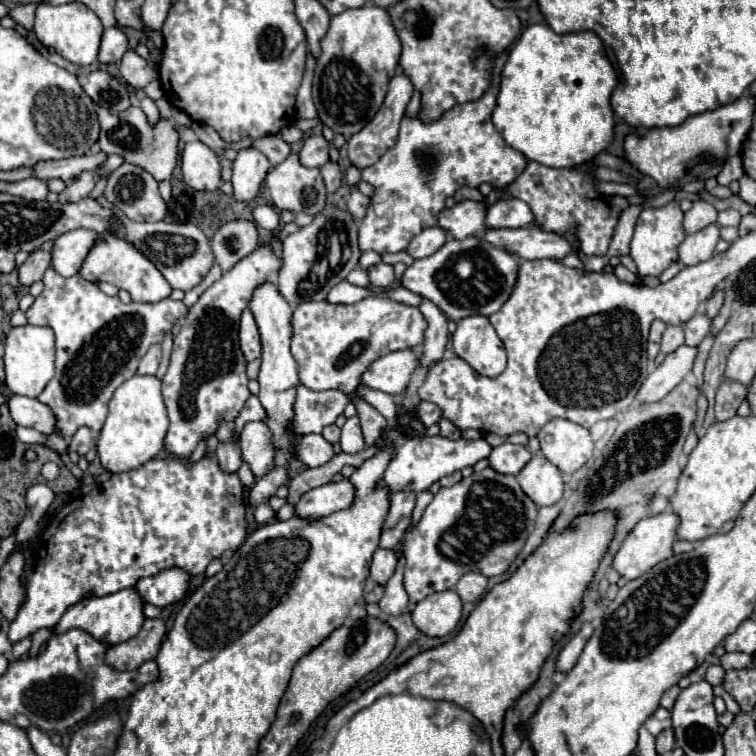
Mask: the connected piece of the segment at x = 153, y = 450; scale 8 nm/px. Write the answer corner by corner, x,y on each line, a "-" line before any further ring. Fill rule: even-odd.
141,376
125,380
109,402
109,414
97,440
97,454
105,470
125,472
139,468
163,450
163,438
169,428
167,408
161,396
161,380
157,376

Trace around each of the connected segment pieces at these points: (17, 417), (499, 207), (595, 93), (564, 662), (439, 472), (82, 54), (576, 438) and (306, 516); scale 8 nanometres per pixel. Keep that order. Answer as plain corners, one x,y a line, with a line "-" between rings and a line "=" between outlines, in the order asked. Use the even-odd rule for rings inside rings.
11,396
7,404
11,410
11,418
19,426
37,428
43,434
55,432
55,416
51,414
51,408
41,404
39,400
27,396
=
517,198
499,200
487,210
485,228
527,228
533,222
531,208
=
547,24
529,26
509,50
509,58
501,72
497,106
493,124
503,140
527,160
535,160
547,168
569,168
593,160
613,140
611,92
617,86
617,74
611,68
601,38
595,32
555,34
=
585,622
585,624
581,626
581,630
565,644
563,650
559,652
557,672
569,672
569,670
575,666
579,654
583,652
583,646
585,646
587,640
591,638
591,634
593,634
593,626
591,626
589,622
=
443,436
407,438
401,446
397,446
397,454
387,466
381,486
387,486
391,494
397,490
423,492
439,478
453,474
457,470
463,470
465,466
473,466
475,462
479,462
481,458
487,458
489,454
491,454
491,446
485,442
485,438
477,438
477,440
463,440
463,438
449,440
=
71,2
71,4
61,4
61,6
39,4
33,30
47,48
55,48
55,52
61,54
63,58
67,58
69,62
73,62
77,66
89,66
89,64
97,62
103,24
97,18
97,14
93,10
89,10
85,4
81,4
81,2
=
553,418
539,434
543,456
553,462
563,474
573,474
593,456
593,438
585,426
=
343,478
341,482
329,482
303,494
295,504
295,516
301,520
317,520
351,506
351,502
353,486
347,482
347,478

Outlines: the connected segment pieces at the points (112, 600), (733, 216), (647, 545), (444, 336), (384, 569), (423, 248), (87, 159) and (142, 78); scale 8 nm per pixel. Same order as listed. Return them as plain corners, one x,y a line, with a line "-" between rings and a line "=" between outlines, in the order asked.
127,588
127,590
119,590
115,594
107,594
107,596
85,596
81,602
73,604
63,618
55,624
55,632
67,632
71,628
81,628
85,632
89,632
91,636
107,642
107,644
119,644
125,642
127,638
133,638
141,626
145,622
145,614
143,614
143,600
137,592
137,588
=
723,210
723,212
719,212
717,224
719,226
737,226
739,220
741,220
741,214
737,210
=
671,510
663,512
663,514
657,514
657,516
645,518
625,538
621,550
617,552
617,556
613,560
613,568
625,580
633,580
633,578
643,576
647,570
651,570
651,566
655,566
661,560
667,560
667,558
673,556
673,542
677,540
677,528
679,528
679,516
675,512
671,512
=
423,300
423,304
419,306
421,314
427,320
427,330
425,330
425,342
423,342
423,350
421,350
421,366
425,370
429,370
435,362
439,362
443,358
447,340
449,340
449,332
447,332
447,316
429,300
=
377,548
373,554
373,562
371,562
371,578
377,584
385,584
397,564
397,554
395,550
385,550
385,548
=
441,226
427,228
411,240
411,244
407,246
407,252
413,258
427,258
433,252
437,252
447,242
447,238
449,238
449,232
445,228
441,228
=
103,152
95,154
95,156
73,156
73,158
63,158
63,160
49,160
49,162
37,162
33,166
33,174
37,178
49,180
49,178
61,178
61,180
69,180
75,178
77,174
81,174
83,170
93,170
99,164
105,162
=
127,50
125,56
121,58
121,64
119,64
119,74
135,88
143,88
147,86
151,80
157,78
157,72
151,70
147,66
147,62
135,54
133,50

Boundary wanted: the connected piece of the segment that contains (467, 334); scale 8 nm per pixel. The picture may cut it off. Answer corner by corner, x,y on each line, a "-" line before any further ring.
487,316
461,318
451,342
455,354
481,376
499,376
507,366
505,346

